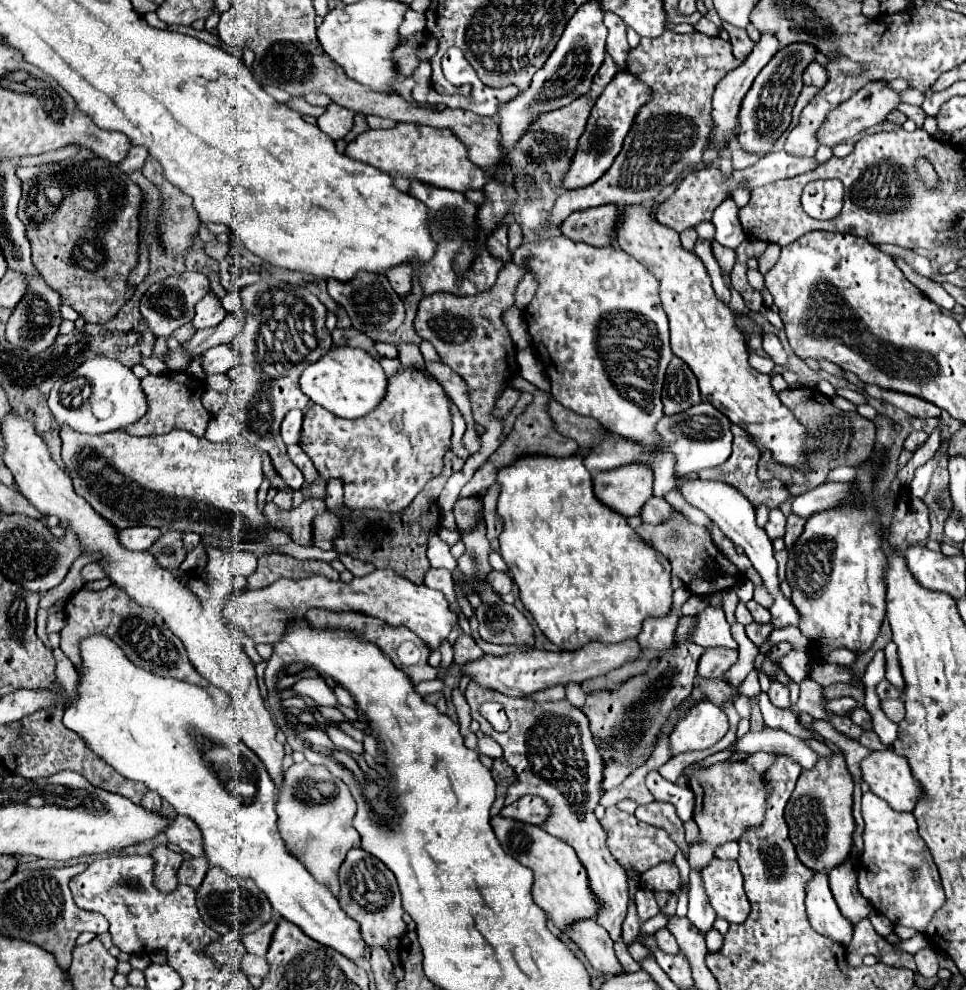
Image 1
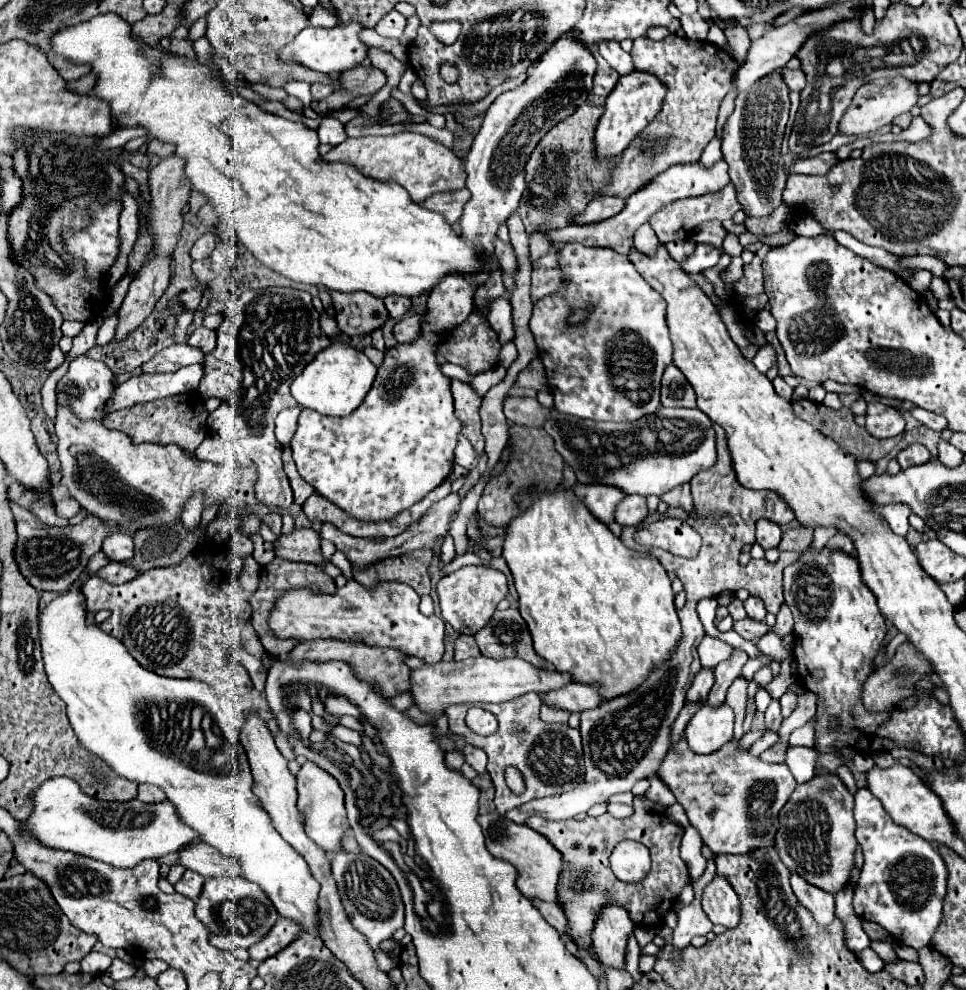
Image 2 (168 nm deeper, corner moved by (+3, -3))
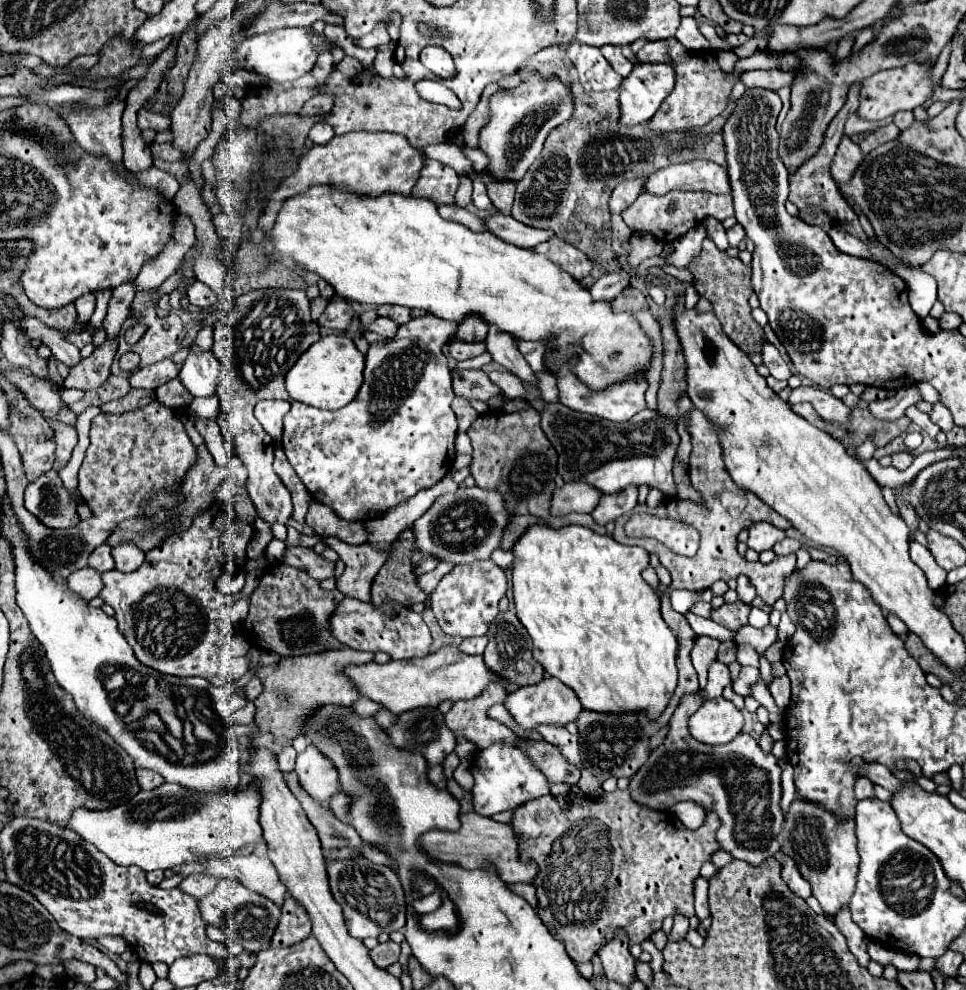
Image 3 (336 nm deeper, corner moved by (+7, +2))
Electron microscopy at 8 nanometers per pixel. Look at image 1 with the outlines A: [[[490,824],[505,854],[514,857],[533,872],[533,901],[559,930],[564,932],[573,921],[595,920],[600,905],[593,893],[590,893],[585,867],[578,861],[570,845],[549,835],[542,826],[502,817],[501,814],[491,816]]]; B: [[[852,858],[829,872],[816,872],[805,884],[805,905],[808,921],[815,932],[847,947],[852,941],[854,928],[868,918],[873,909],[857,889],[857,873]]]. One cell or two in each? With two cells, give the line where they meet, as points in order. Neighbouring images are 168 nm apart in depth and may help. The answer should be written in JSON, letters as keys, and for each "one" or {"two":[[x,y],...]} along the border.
{"A":"one","B":{"two":[[828,872],[829,888],[840,913],[854,927]]}}

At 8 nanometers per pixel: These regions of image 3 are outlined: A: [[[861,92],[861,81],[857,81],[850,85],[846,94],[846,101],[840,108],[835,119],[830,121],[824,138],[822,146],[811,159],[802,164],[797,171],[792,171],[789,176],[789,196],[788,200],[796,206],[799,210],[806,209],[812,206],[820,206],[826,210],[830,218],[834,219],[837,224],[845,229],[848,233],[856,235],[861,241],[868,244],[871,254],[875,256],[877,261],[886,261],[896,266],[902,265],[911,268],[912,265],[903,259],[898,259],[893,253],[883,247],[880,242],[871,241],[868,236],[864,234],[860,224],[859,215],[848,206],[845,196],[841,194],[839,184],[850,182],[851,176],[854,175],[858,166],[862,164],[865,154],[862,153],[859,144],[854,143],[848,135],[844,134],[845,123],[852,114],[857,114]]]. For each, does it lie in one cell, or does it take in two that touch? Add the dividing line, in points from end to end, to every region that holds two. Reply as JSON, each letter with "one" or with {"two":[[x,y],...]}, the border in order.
{"A":{"two":[[843,133],[830,163],[830,174],[838,184]]}}

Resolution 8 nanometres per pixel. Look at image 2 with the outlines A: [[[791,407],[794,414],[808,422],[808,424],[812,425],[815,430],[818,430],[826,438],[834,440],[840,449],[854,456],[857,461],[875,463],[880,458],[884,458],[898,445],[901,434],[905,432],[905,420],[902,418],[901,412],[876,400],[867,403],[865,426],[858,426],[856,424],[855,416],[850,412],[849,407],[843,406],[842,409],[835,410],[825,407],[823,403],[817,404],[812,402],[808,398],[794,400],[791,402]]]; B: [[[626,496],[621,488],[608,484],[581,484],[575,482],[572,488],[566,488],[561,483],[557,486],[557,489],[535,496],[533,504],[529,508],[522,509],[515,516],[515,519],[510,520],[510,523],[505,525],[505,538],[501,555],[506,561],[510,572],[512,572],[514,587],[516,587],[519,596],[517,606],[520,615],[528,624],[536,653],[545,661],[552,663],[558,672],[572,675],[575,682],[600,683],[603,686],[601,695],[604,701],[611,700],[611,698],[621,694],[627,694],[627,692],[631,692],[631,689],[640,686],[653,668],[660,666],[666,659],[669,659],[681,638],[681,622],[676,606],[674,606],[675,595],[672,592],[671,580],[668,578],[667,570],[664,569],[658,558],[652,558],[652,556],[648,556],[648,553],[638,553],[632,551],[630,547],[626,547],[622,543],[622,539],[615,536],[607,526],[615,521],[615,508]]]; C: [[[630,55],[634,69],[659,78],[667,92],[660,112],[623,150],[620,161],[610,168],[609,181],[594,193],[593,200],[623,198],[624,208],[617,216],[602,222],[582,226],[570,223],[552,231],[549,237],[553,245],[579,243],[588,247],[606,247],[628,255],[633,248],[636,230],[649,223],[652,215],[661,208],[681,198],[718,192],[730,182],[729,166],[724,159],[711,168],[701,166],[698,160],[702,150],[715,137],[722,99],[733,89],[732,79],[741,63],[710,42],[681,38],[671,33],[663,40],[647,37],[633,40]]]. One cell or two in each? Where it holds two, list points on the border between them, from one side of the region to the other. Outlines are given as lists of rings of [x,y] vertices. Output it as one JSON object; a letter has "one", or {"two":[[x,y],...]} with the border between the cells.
{"A":{"two":[[865,426],[870,433],[880,438],[900,435]]},"B":{"two":[[573,487],[572,490],[587,509],[597,519],[607,524]]},"C":{"two":[[697,162],[675,163],[658,173],[644,186],[625,199]]}}

